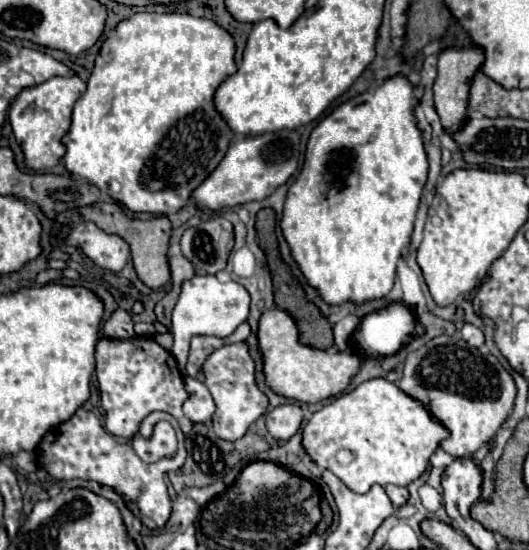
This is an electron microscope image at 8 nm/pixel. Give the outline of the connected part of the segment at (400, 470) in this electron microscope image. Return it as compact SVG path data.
M374 378L362 382L348 394L342 394L334 402L326 404L302 428L302 446L304 452L314 460L316 466L330 470L336 478L340 478L352 492L364 494L370 486L380 484L398 484L408 486L412 480L420 478L428 466L428 458L438 450L438 444L448 436L448 430L436 422L420 402L412 402L396 384Z

